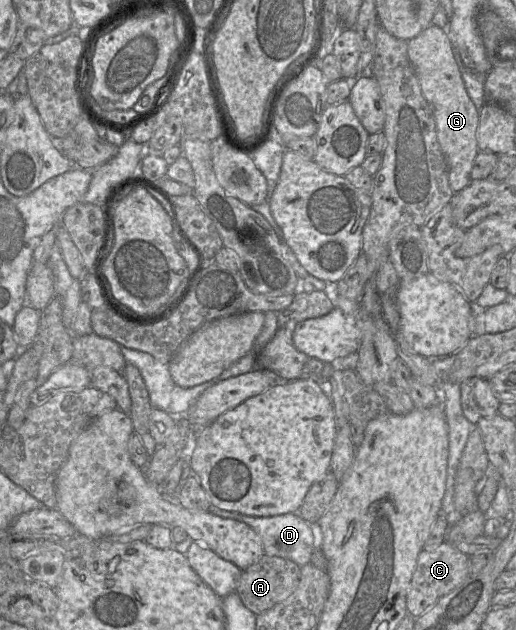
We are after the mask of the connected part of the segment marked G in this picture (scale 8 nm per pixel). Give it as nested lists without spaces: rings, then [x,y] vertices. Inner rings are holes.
[[[433,24],[425,27],[408,41],[407,53],[417,74],[422,94],[433,110],[437,140],[448,165],[450,189],[453,193],[459,192],[471,180],[470,171],[479,151],[476,132],[480,110],[468,96],[453,55],[453,46],[444,29]]]

